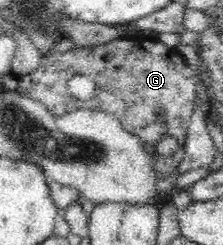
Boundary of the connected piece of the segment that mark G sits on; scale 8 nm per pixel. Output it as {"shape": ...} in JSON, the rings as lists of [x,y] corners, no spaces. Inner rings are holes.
{"shape":[[[145,33],[90,48],[74,46],[65,52],[42,56],[36,70],[18,79],[16,91],[40,102],[54,116],[62,116],[79,108],[112,113],[126,131],[139,136],[143,149],[154,156],[155,177],[162,179],[172,176],[183,159],[185,138],[194,114],[198,81],[198,75],[190,68],[184,55]],[[84,73],[94,80],[97,89],[94,99],[88,101],[74,98],[66,84],[72,76]],[[162,134],[174,136],[179,143],[177,153],[163,159],[156,153],[156,143]]]}

